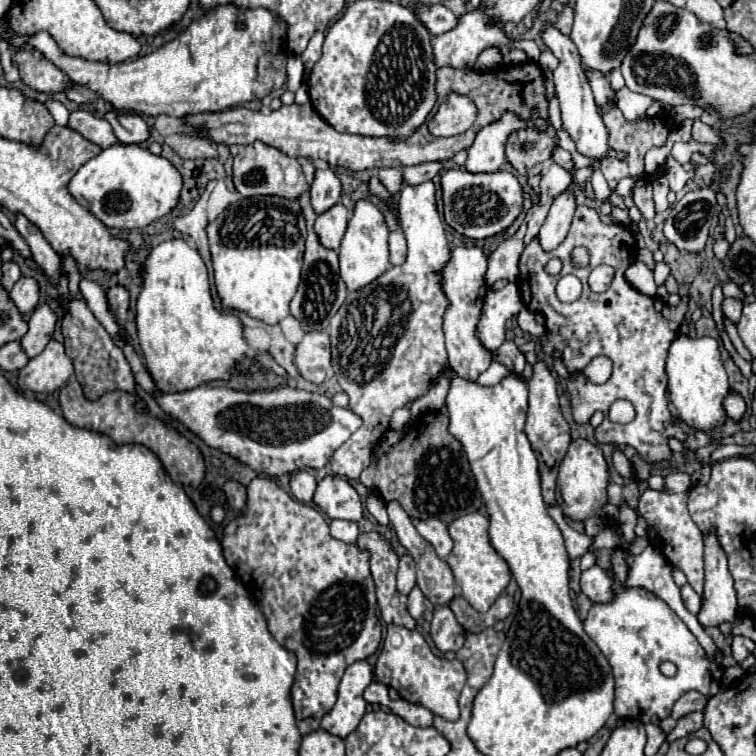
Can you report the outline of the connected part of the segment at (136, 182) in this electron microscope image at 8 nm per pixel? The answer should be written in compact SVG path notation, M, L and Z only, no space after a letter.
M115 144L101 150L99 156L85 162L69 182L71 194L109 228L133 230L169 214L181 196L183 176L163 156L151 154L145 146Z

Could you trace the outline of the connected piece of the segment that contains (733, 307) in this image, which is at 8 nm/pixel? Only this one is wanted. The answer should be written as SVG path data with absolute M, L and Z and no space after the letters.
M725 298L723 304L721 304L721 310L723 310L723 316L725 318L729 318L733 324L737 324L739 318L741 318L743 302L739 298Z

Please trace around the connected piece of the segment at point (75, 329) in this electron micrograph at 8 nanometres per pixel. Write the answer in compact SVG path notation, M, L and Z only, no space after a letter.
M75 298L69 302L67 308L69 308L69 312L61 320L61 332L65 336L67 356L75 364L75 374L83 386L85 396L91 400L97 400L99 396L103 396L105 392L115 390L115 388L135 392L135 378L131 374L131 368L127 366L123 352L111 342L111 336L107 334L107 330L103 330L99 320L91 314L85 300Z

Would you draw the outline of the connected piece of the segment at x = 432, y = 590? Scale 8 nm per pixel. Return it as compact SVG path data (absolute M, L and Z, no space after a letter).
M387 502L387 514L389 514L391 524L395 526L395 532L397 532L399 540L401 540L401 544L411 552L411 556L413 556L413 560L415 560L415 564L417 564L417 586L421 588L421 592L423 592L435 606L445 606L445 604L449 604L451 598L453 598L453 584L455 584L453 572L451 572L449 564L447 564L445 560L441 560L441 558L435 554L435 548L433 548L423 536L419 536L417 528L411 524L409 516L405 514L405 510L403 510L397 502Z

